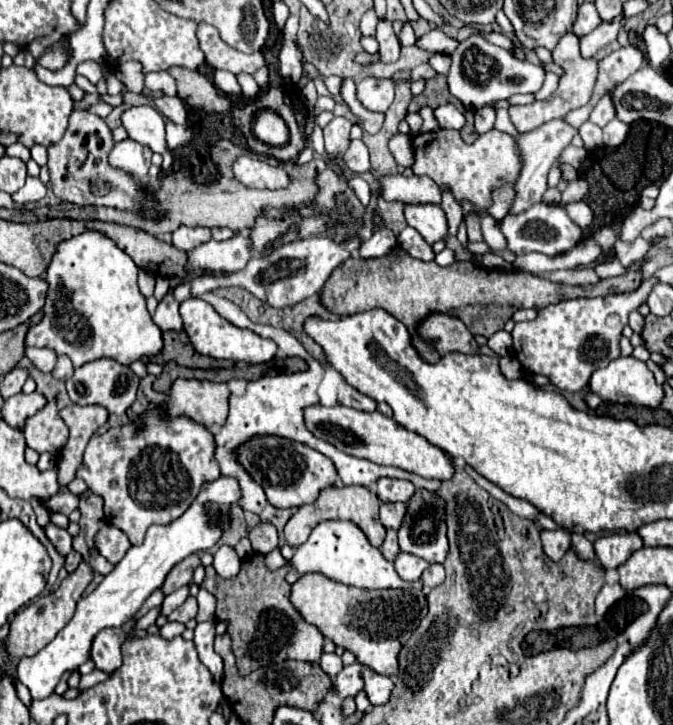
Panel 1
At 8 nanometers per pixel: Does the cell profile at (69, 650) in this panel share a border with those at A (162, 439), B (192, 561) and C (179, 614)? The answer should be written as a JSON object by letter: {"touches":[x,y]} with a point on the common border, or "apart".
{"A":{"touches":[180,515]},"B":{"touches":[178,563]},"C":"apart"}

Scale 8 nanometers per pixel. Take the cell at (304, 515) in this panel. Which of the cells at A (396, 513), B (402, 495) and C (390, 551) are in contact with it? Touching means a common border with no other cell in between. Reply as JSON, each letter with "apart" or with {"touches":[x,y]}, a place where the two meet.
{"A":{"touches":[379,517]},"B":{"touches":[377,496]},"C":{"touches":[384,538]}}

